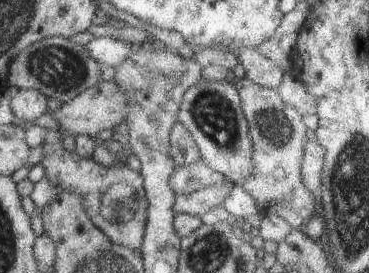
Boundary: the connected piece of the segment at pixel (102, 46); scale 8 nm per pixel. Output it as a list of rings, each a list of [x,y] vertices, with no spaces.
[[[95,37],[84,45],[87,53],[101,66],[119,67],[133,53],[131,42],[125,43],[115,38]]]

